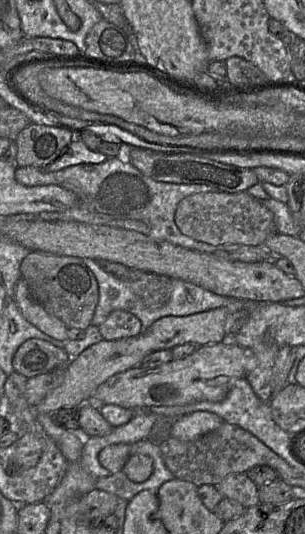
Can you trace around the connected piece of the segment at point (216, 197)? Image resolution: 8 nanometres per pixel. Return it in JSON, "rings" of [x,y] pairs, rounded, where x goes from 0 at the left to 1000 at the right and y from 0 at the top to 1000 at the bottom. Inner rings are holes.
{"rings":[[[810,358],[639,361],[597,373],[574,393],[574,419],[610,442],[692,459],[856,459],[908,436],[895,399]]]}

